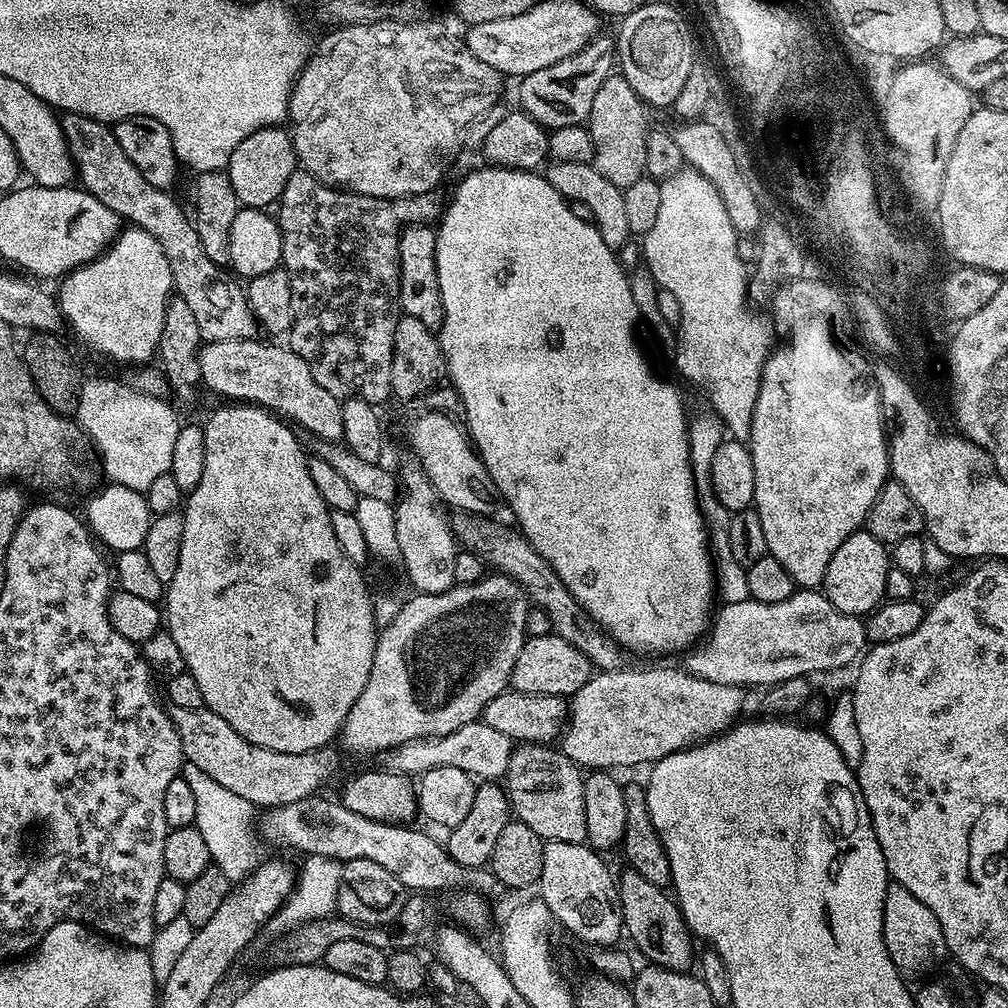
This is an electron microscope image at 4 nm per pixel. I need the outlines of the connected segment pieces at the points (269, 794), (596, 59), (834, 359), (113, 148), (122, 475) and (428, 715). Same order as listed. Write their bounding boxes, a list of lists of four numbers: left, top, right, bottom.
[[170,707,340,810],[519,34,617,130],[746,322,890,590],[60,112,258,341],[74,376,182,493],[338,574,530,754]]

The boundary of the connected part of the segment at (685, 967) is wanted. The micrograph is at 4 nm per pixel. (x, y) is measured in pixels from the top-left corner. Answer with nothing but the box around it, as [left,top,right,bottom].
[618,870,694,972]

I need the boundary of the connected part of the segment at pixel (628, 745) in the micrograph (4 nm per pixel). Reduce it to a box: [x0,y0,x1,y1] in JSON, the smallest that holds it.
[558,667,744,770]

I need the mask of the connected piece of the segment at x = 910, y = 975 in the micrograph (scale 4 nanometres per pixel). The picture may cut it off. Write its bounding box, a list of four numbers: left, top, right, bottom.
[883,882,948,982]

